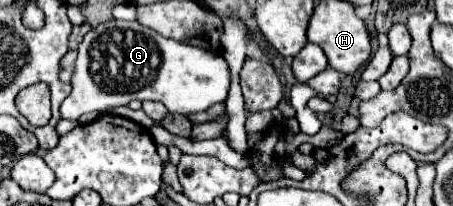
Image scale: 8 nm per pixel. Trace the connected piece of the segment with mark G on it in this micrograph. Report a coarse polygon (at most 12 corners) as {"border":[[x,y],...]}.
{"border":[[110,19],[78,45],[64,119],[226,101],[222,55]]}

